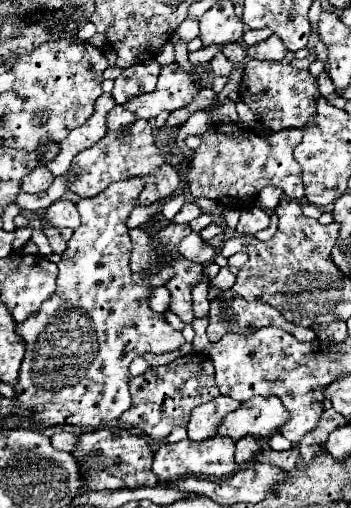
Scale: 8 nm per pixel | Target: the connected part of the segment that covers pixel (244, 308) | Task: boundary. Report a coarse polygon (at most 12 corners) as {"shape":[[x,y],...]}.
{"shape":[[224,290],[210,300],[206,334],[254,334],[278,326],[300,342],[314,342],[312,328],[288,322],[260,298]]}

